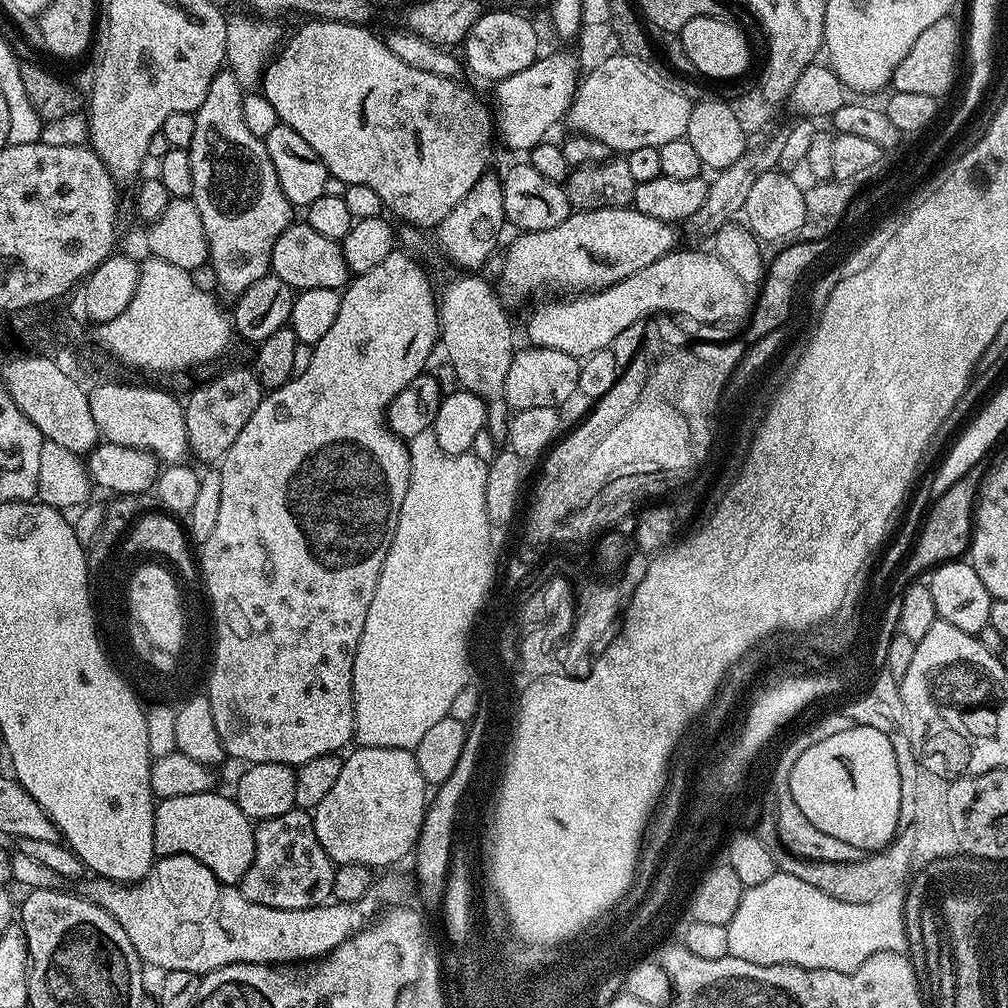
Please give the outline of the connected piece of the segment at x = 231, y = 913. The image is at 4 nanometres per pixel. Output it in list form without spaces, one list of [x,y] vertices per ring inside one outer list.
[[[192,856],[159,857],[144,878],[131,886],[115,884],[112,880],[103,878],[88,879],[83,881],[84,899],[102,906],[102,910],[110,913],[118,922],[118,926],[126,930],[126,938],[130,938],[134,950],[145,965],[153,964],[164,972],[190,970],[201,974],[231,964],[271,965],[273,962],[312,962],[317,958],[323,958],[365,927],[381,911],[380,903],[384,903],[384,906],[396,906],[407,901],[404,899],[408,896],[406,881],[384,880],[381,884],[379,881],[365,896],[349,904],[329,902],[302,910],[278,910],[262,906],[258,902],[250,902],[250,898],[246,898],[239,887],[222,883],[210,869],[202,866],[202,862],[198,862]]]

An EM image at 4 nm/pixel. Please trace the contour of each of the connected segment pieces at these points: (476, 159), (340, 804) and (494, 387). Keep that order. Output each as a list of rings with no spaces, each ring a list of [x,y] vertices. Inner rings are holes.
[[[315,18],[305,19],[303,23],[304,25],[285,44],[283,41],[279,51],[264,65],[262,91],[266,102],[270,102],[274,110],[278,110],[280,123],[290,126],[290,130],[295,130],[314,149],[314,154],[322,158],[322,162],[328,167],[331,179],[341,180],[345,186],[349,184],[370,186],[370,190],[378,194],[378,198],[389,213],[392,211],[394,215],[401,216],[404,222],[419,229],[435,229],[444,221],[446,214],[450,214],[450,210],[454,210],[454,206],[458,206],[458,202],[462,202],[462,198],[466,198],[466,194],[474,190],[474,182],[478,182],[489,171],[488,159],[492,156],[492,140],[494,144],[494,116],[489,105],[487,108],[466,85],[460,84],[459,79],[440,77],[438,74],[408,66],[406,62],[402,62],[402,59],[390,52],[380,36],[376,37],[371,32],[371,27],[363,24],[347,24],[341,20]]]
[[[356,746],[343,761],[338,782],[334,782],[330,794],[312,812],[322,850],[326,850],[336,866],[365,864],[367,868],[379,870],[398,863],[408,851],[415,849],[424,809],[430,799],[430,785],[422,778],[415,751]]]
[[[456,274],[438,292],[440,310],[439,343],[448,347],[448,360],[461,389],[473,392],[487,401],[489,434],[500,442],[508,435],[510,409],[504,401],[504,383],[518,343],[512,337],[512,320],[504,313],[501,293],[480,274]]]

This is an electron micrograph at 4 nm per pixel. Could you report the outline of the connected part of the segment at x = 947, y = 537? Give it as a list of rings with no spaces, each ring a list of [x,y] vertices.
[[[983,463],[971,466],[970,470],[958,479],[958,482],[954,482],[949,489],[943,490],[939,504],[936,504],[932,516],[929,516],[928,524],[924,526],[924,540],[920,540],[920,548],[916,548],[916,556],[912,556],[912,564],[908,564],[908,572],[919,577],[921,574],[937,568],[939,564],[961,559],[969,551],[976,501],[980,495],[980,485],[986,475],[984,467]]]

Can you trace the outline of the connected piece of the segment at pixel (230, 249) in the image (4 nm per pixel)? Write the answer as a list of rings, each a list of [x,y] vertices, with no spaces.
[[[231,70],[219,72],[214,82],[210,82],[210,90],[206,90],[202,106],[194,113],[194,142],[190,142],[186,149],[190,170],[194,170],[194,190],[190,199],[198,206],[198,214],[202,214],[202,226],[208,235],[210,269],[216,275],[221,290],[229,292],[232,298],[258,282],[258,278],[269,275],[276,236],[282,234],[282,230],[286,230],[294,220],[294,205],[288,201],[286,194],[282,194],[282,186],[278,186],[278,174],[274,171],[274,162],[270,162],[270,154],[266,154],[263,139],[250,134],[242,118],[245,95],[245,89]]]

